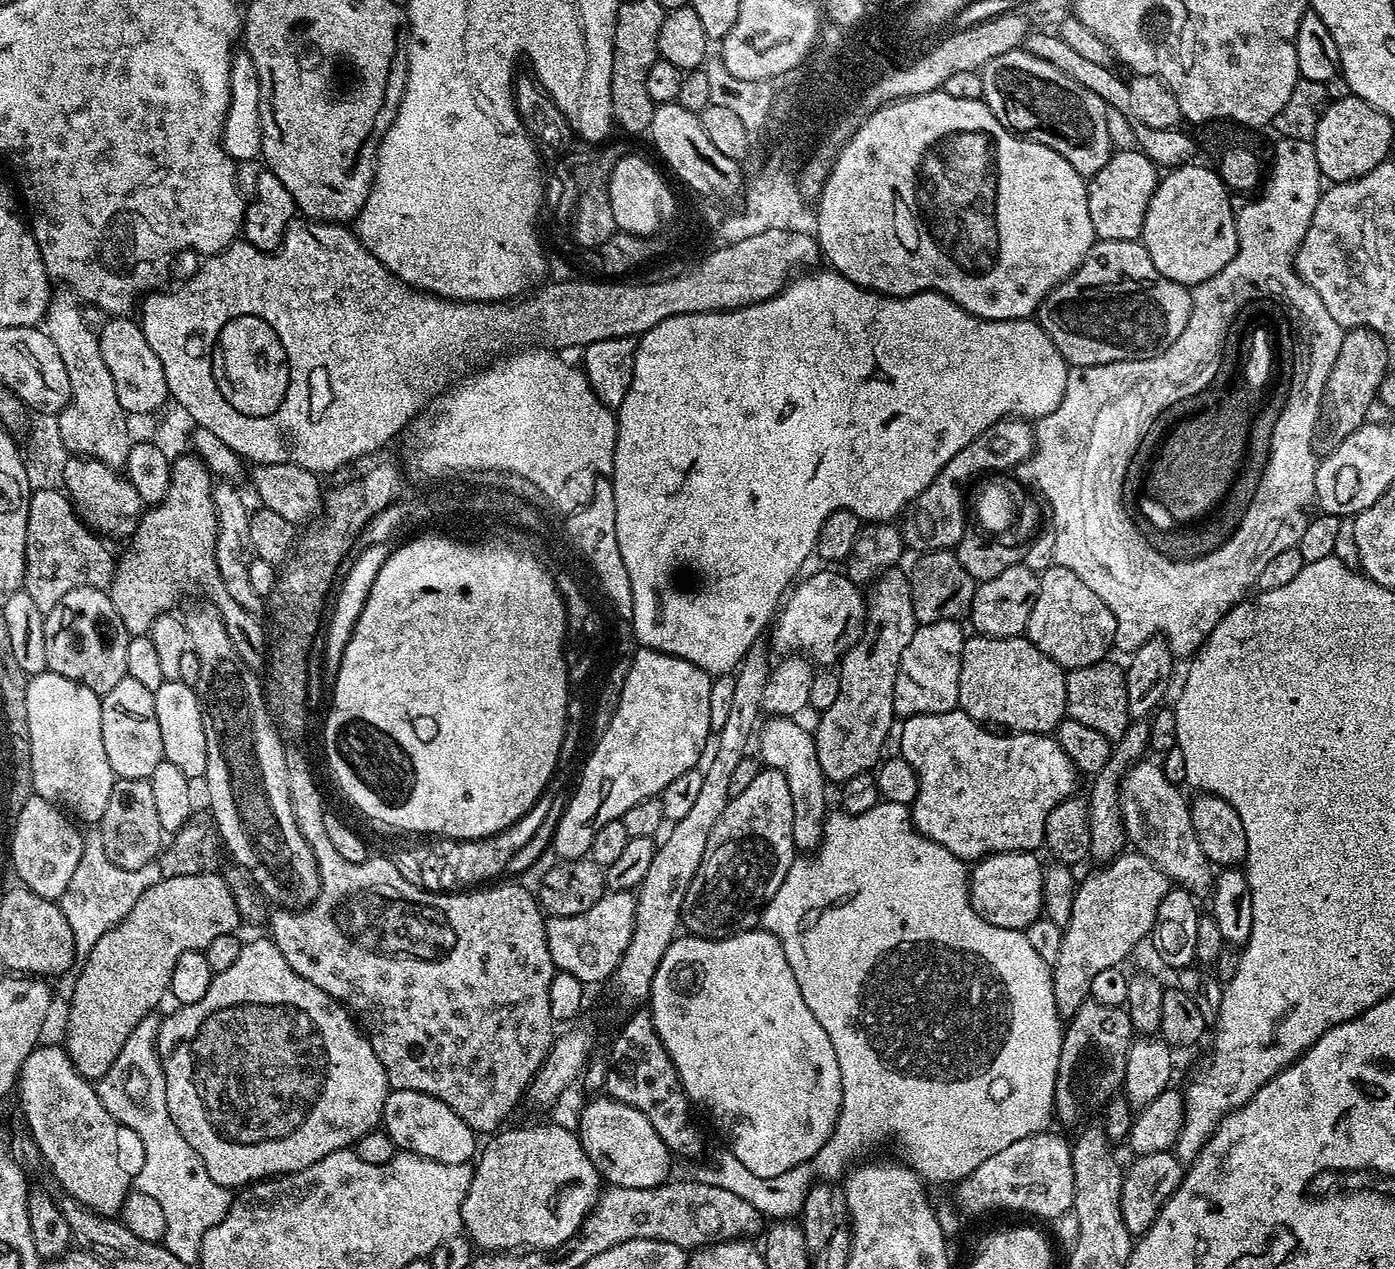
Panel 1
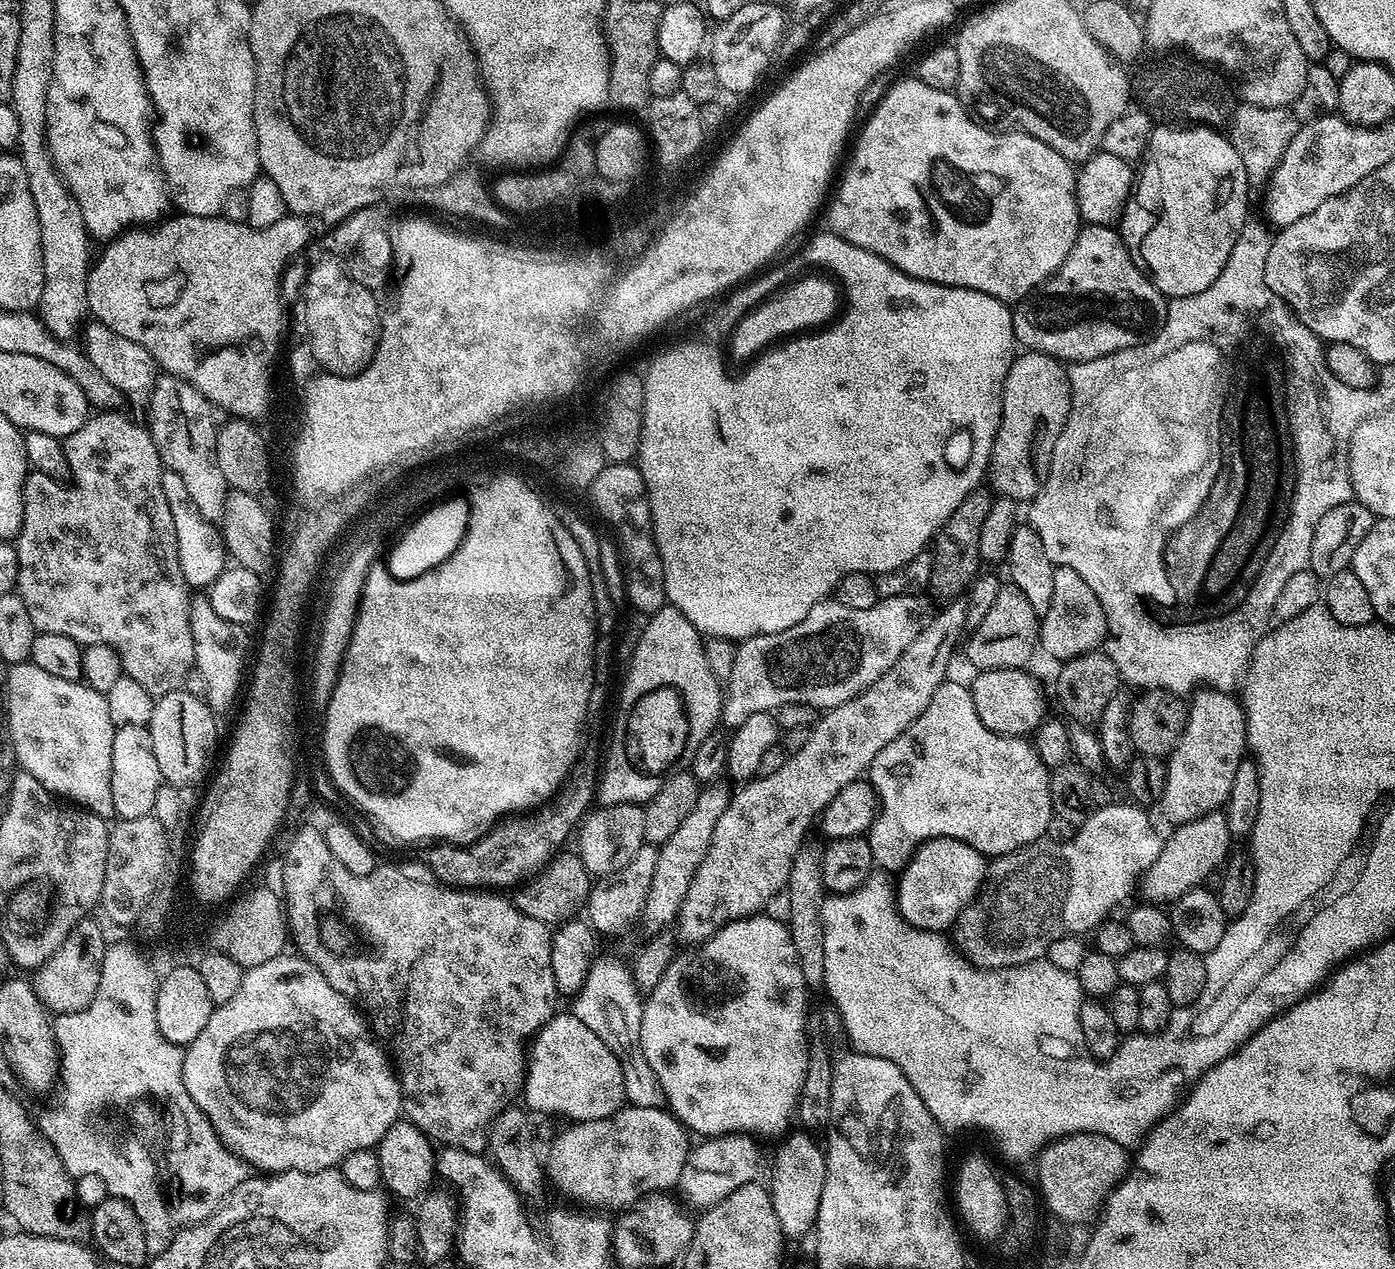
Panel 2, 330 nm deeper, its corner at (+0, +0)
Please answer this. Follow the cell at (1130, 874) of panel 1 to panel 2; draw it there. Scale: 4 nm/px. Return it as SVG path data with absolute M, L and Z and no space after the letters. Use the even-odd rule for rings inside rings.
M1217 810L1210 814L1202 814L1202 818L1194 818L1185 824L1177 824L1171 829L1172 837L1164 840L1164 845L1154 866L1151 867L1142 880L1142 888L1148 891L1147 899L1152 902L1175 902L1182 894L1186 894L1192 888L1199 888L1204 883L1206 874L1210 870L1223 865L1230 849L1234 844L1234 833L1228 828L1228 818L1223 811Z

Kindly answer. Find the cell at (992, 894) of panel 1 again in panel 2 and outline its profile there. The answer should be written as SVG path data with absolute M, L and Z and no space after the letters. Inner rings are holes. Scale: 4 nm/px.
M954 838L926 840L912 854L912 859L899 873L900 885L894 888L894 899L901 920L921 932L951 929L960 912L980 891L986 871L985 857L978 850ZM945 928L945 929L944 929Z

